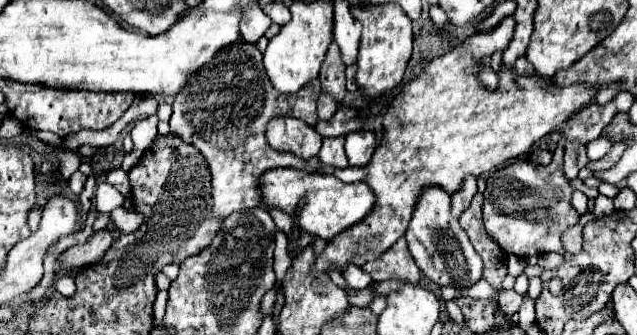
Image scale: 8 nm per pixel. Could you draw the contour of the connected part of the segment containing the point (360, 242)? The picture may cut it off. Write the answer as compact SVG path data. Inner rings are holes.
M506 16L496 28L488 32L476 32L474 36L466 38L456 50L446 52L442 58L434 58L422 72L422 76L410 80L400 88L400 92L392 98L392 102L386 108L382 126L384 126L384 140L380 148L374 152L372 160L366 168L344 168L336 170L334 174L340 176L342 182L366 182L374 194L376 194L376 206L372 208L370 216L362 220L360 224L344 230L342 234L334 236L326 250L316 258L314 270L326 272L330 264L336 264L342 268L344 264L364 266L370 260L376 260L382 252L386 252L398 238L404 236L408 222L412 218L412 210L416 204L416 198L420 196L422 188L428 184L444 188L448 194L456 192L462 184L462 178L466 174L482 176L490 174L502 168L502 164L508 164L524 154L530 152L530 146L550 132L554 132L564 120L568 120L574 112L584 108L594 100L598 94L598 86L588 84L572 84L572 86L558 86L552 80L532 74L524 76L518 74L514 66L500 64L498 70L498 88L488 90L480 82L480 60L490 58L496 50L504 52L508 44L512 42L512 34L516 28L514 16Z

